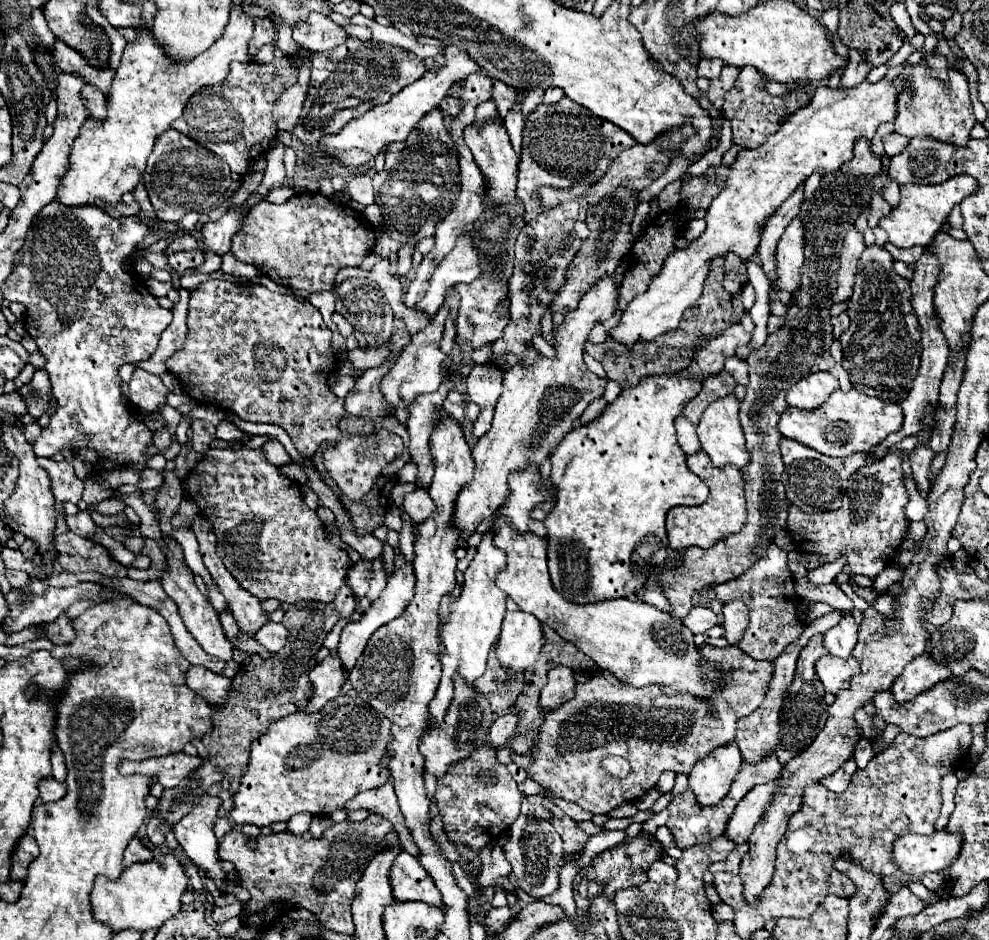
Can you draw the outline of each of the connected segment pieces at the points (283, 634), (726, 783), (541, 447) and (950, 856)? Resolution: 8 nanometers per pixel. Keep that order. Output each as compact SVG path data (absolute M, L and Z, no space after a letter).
M267 622L265 626L259 628L259 632L255 632L255 640L265 646L269 652L279 652L285 644L287 638L287 630L283 624L275 624L275 622Z
M735 742L715 748L707 758L689 774L689 788L695 794L695 800L701 808L713 806L723 800L743 764L741 752Z
M613 274L599 280L585 296L579 300L575 312L565 316L565 322L553 332L557 358L541 358L531 370L521 366L513 366L505 372L503 378L503 394L497 402L493 426L481 436L473 448L475 472L473 480L461 488L455 500L453 510L453 530L459 532L459 548L469 548L469 536L475 534L477 526L485 518L493 518L495 512L503 506L509 490L509 476L527 468L527 464L543 464L557 444L565 438L567 432L575 428L575 420L583 414L587 404L605 392L607 378L599 378L589 372L583 360L583 344L593 330L595 324L605 322L613 316L617 308L617 282Z
M933 832L931 836L907 834L893 842L893 860L907 876L921 878L929 872L945 870L959 854L959 836Z

